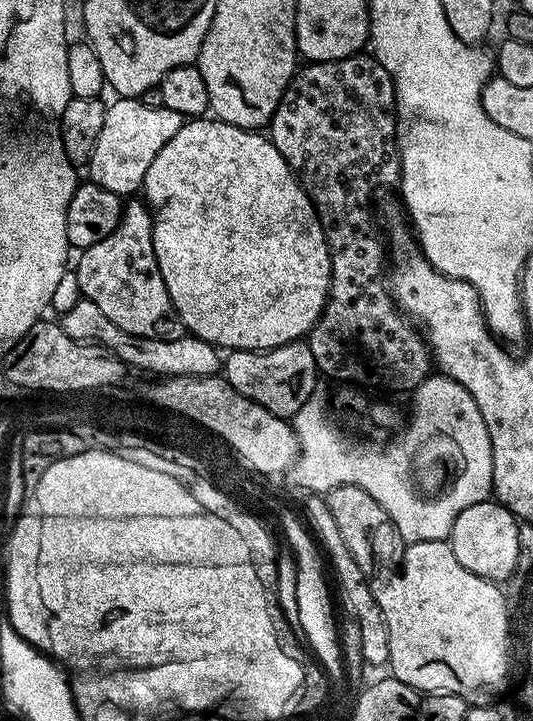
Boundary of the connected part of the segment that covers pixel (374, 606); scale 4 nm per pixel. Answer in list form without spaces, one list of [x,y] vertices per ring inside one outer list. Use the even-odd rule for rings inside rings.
[[[309,495],[304,504],[303,515],[306,517],[307,527],[318,541],[319,547],[326,553],[327,559],[332,559],[332,568],[336,571],[336,584],[340,587],[340,596],[344,599],[344,608],[353,616],[354,627],[358,629],[362,640],[362,658],[365,665],[388,664],[390,658],[390,630],[386,630],[386,618],[382,614],[382,606],[378,606],[378,598],[372,592],[369,577],[354,562],[354,554],[346,547],[342,533],[334,523],[334,514],[330,514],[330,506],[323,495]]]

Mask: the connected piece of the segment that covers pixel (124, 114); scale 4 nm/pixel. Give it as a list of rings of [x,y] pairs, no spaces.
[[[116,98],[113,101],[106,107],[106,122],[102,126],[102,134],[98,134],[98,146],[94,146],[86,172],[92,175],[89,176],[91,183],[128,198],[143,189],[150,162],[154,162],[154,158],[158,158],[158,150],[178,134],[186,118],[182,114],[174,114],[174,110],[169,108],[150,109],[138,98]]]

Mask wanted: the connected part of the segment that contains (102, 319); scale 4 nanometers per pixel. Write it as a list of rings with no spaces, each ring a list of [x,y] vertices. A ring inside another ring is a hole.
[[[80,299],[69,312],[59,317],[60,328],[74,340],[86,344],[100,344],[113,353],[129,369],[137,368],[140,372],[149,372],[152,378],[170,376],[220,376],[222,372],[222,356],[215,344],[202,338],[185,334],[173,340],[162,338],[142,338],[138,334],[126,334],[94,302]]]

